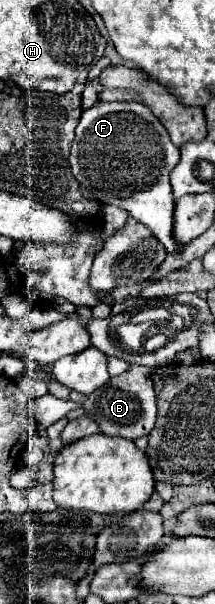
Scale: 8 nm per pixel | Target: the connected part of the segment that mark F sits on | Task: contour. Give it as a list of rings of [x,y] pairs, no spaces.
[[[96,102],[92,108],[84,110],[80,116],[80,124],[76,128],[76,138],[70,150],[70,168],[74,178],[80,182],[82,192],[88,200],[94,200],[100,206],[112,204],[122,210],[128,210],[132,218],[146,224],[154,236],[164,244],[168,252],[178,252],[170,238],[172,214],[174,214],[174,198],[170,188],[170,172],[180,162],[180,150],[172,144],[170,134],[162,126],[162,122],[154,116],[154,112],[142,102]]]

